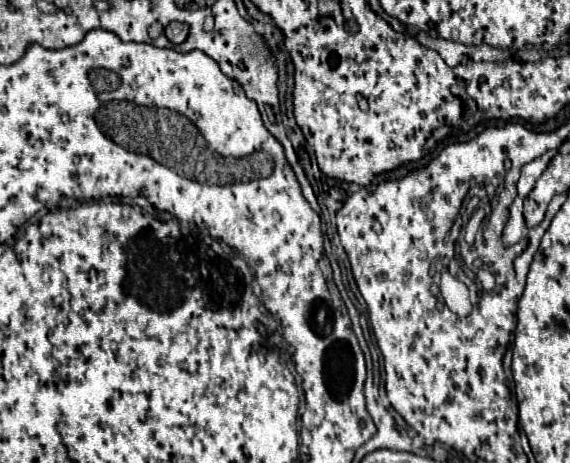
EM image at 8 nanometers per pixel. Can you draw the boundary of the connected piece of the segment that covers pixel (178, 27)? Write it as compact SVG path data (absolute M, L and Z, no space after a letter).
M171 22L169 26L165 26L165 36L173 44L181 44L189 36L189 24L185 24L185 22Z

